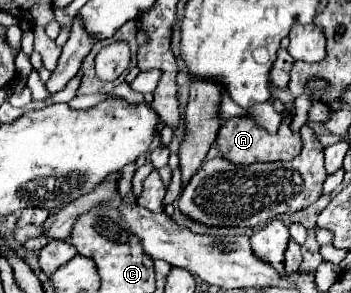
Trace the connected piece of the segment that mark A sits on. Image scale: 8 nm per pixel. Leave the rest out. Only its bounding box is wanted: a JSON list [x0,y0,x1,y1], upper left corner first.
[216,115,302,165]

